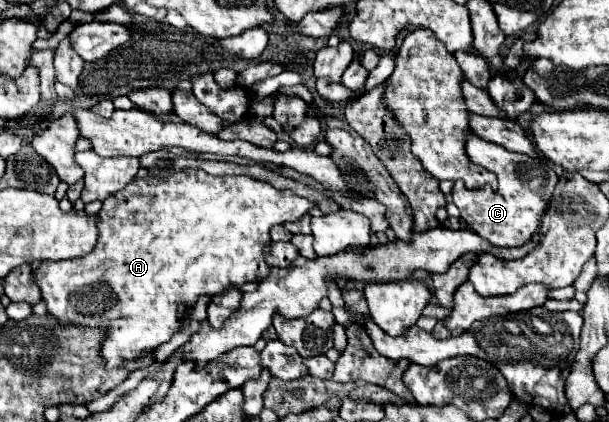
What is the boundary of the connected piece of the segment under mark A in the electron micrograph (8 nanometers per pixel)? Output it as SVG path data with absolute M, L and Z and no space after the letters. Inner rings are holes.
M184 168L178 174L170 176L170 178L136 178L132 180L124 190L108 196L102 202L102 210L98 212L98 242L92 248L92 252L80 256L80 258L72 258L72 260L60 260L60 262L52 262L52 260L44 260L38 270L32 274L36 286L42 292L42 300L46 302L46 310L50 316L54 316L62 326L86 326L86 328L100 328L106 332L106 338L102 342L102 346L98 348L98 356L104 362L104 366L108 370L112 368L120 368L128 362L134 362L146 354L150 354L154 348L158 348L160 344L168 342L172 336L176 336L182 328L184 328L184 320L186 314L190 314L194 310L194 304L200 296L216 296L224 290L230 290L232 286L240 286L244 282L260 282L262 278L266 278L272 270L272 266L266 262L266 252L270 246L270 228L274 224L284 224L284 222L296 222L300 216L304 216L314 204L308 202L306 198L296 196L290 190L276 190L274 186L266 184L266 182L258 182L252 180L248 176L212 176L204 170L196 170L196 168ZM184 304L186 312L180 312L180 306Z

